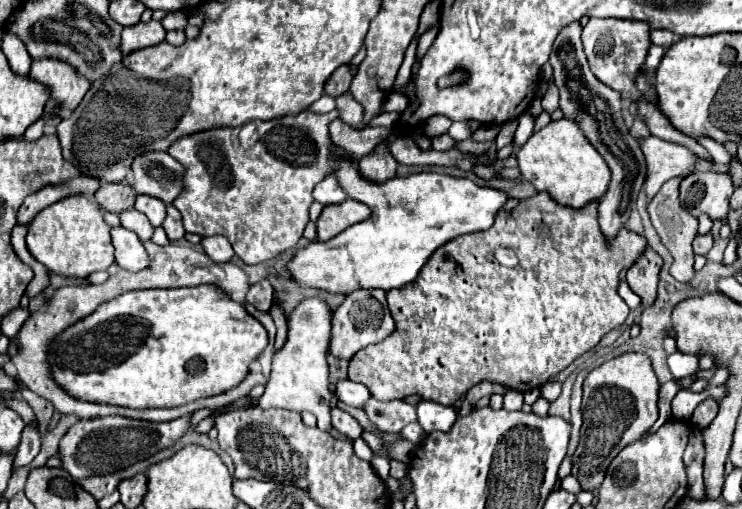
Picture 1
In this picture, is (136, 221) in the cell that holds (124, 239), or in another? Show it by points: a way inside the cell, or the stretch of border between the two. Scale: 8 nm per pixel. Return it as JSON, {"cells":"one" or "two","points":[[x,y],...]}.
{"cells":"two","points":[[121,225],[124,226],[124,228],[127,228],[128,230],[135,232],[138,235],[138,238],[140,238],[140,240],[143,243]]}

